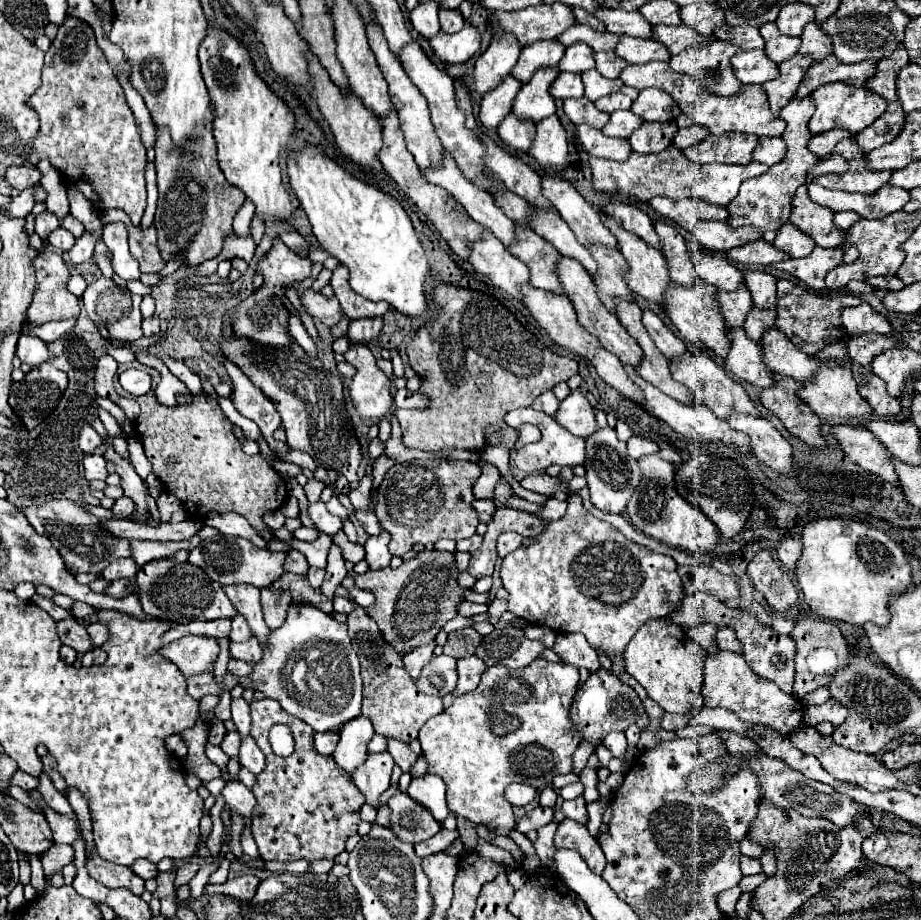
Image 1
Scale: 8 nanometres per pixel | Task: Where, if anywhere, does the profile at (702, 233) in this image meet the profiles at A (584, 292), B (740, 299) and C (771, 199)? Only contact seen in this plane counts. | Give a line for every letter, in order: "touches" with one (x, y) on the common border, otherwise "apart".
A: apart
B: apart
C: touches (744, 225)

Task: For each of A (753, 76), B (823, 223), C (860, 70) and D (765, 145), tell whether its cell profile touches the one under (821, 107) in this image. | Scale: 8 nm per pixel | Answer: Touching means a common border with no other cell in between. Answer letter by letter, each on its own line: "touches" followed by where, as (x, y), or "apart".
A: apart
B: apart
C: touches (836, 82)
D: apart

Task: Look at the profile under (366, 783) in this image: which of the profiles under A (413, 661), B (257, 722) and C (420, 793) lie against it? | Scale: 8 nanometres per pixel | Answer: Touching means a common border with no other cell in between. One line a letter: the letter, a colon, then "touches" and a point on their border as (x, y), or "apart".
A: apart
B: touches (358, 789)
C: apart

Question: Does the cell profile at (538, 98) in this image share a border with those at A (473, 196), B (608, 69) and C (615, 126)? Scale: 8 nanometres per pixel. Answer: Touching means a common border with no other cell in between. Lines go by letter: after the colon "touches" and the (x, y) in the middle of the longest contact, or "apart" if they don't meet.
A: apart
B: apart
C: apart

